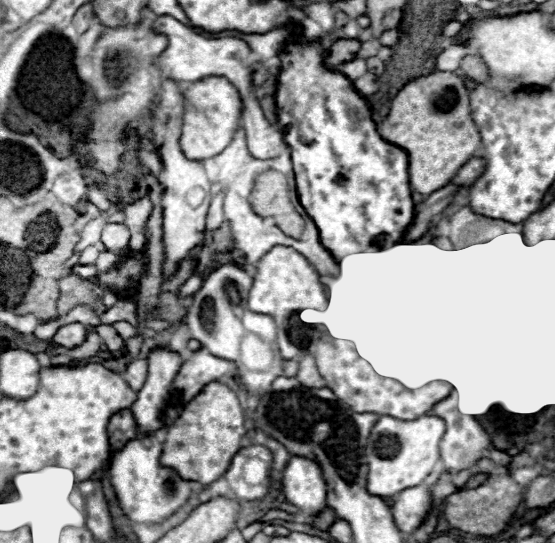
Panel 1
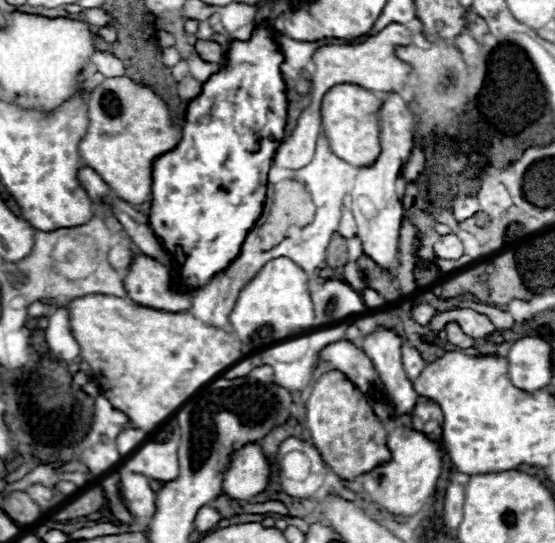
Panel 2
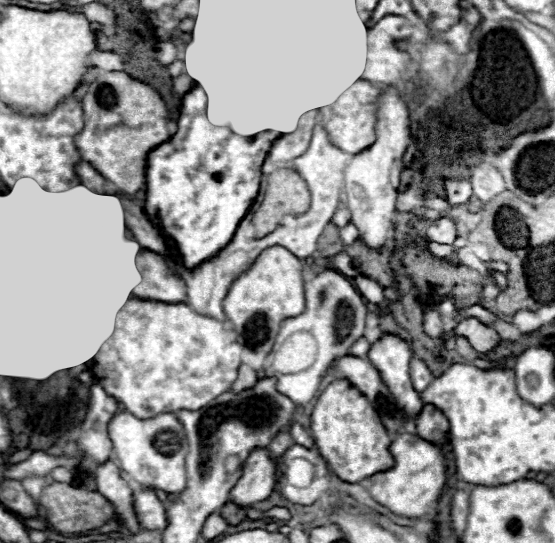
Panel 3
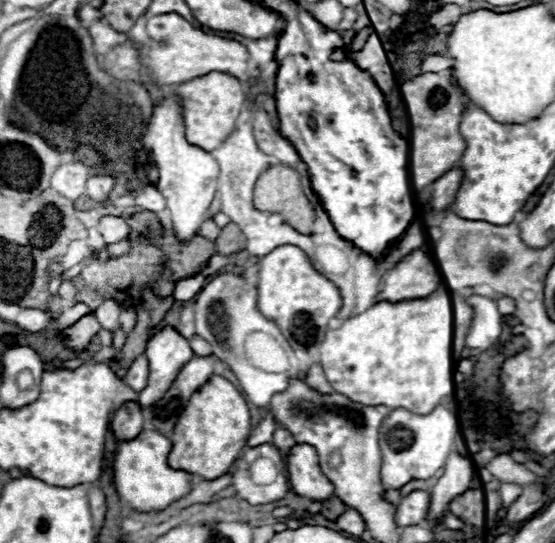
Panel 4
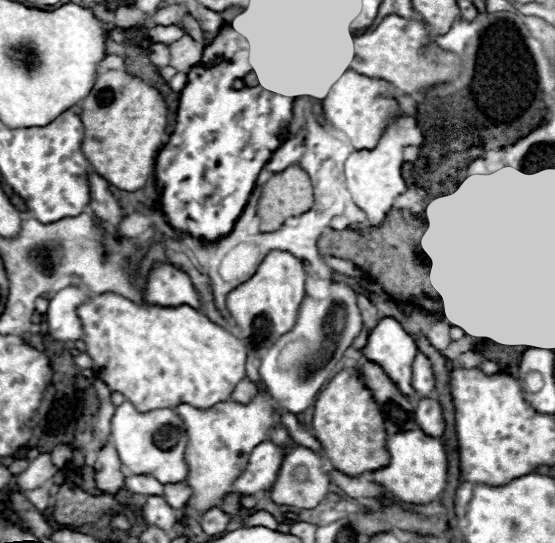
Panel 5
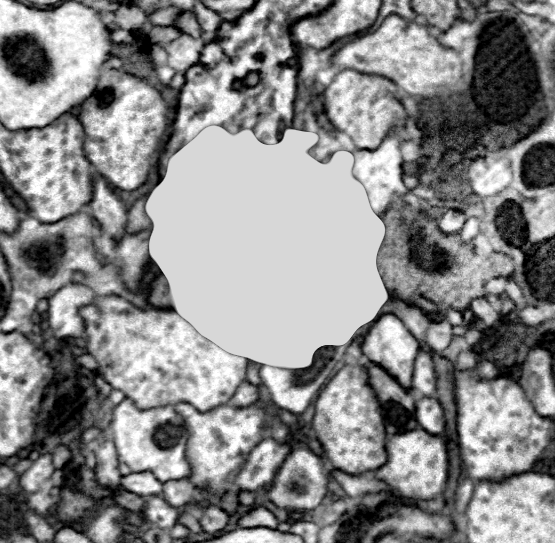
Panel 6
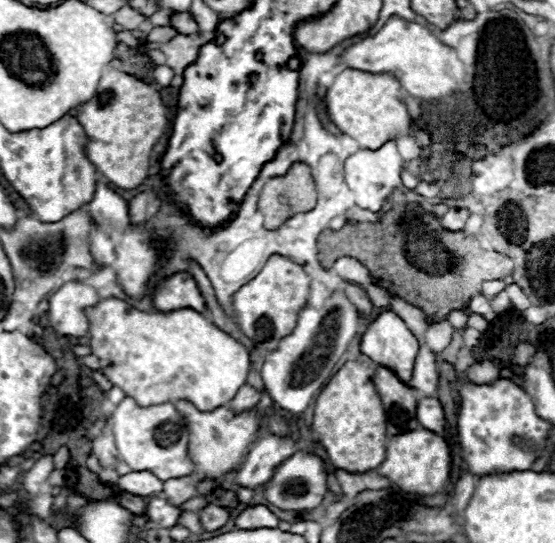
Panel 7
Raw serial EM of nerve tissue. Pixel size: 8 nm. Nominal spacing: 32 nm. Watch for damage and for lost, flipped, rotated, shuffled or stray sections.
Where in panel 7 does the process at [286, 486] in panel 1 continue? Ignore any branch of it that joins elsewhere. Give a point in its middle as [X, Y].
[268, 454]

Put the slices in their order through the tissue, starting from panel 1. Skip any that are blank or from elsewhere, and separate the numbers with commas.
1, 2, 3, 4, 5, 6, 7

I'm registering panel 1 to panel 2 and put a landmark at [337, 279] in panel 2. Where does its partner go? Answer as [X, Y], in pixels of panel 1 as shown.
[225, 266]

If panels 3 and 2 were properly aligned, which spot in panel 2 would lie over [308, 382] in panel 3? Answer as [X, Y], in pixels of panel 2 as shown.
[302, 372]

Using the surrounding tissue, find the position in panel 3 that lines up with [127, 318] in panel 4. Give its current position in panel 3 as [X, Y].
[431, 319]

